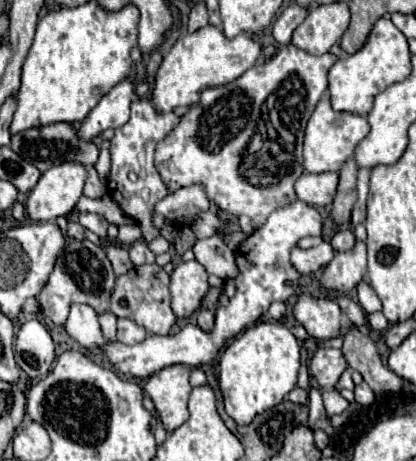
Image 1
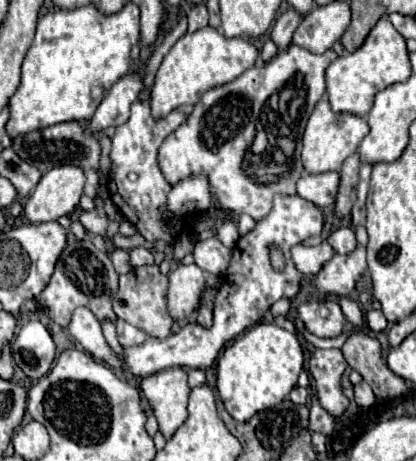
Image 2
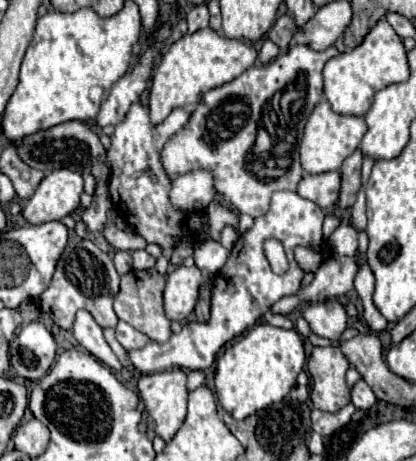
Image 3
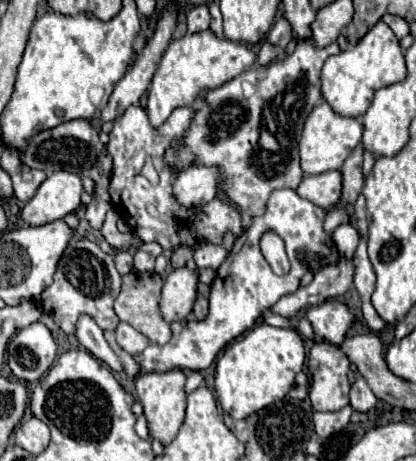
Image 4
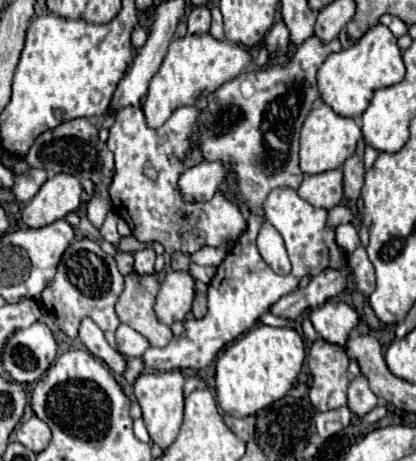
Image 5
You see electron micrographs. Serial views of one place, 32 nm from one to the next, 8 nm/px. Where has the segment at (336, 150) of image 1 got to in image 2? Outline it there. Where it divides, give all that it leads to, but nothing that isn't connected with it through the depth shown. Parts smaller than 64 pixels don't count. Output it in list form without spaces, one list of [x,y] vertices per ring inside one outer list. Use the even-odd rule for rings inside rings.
[[[322,96],[322,100],[316,104],[306,130],[302,138],[302,166],[310,174],[320,174],[328,170],[340,170],[342,162],[358,150],[360,140],[368,134],[368,124],[364,118],[354,116],[354,114],[336,114],[332,112],[328,98]]]

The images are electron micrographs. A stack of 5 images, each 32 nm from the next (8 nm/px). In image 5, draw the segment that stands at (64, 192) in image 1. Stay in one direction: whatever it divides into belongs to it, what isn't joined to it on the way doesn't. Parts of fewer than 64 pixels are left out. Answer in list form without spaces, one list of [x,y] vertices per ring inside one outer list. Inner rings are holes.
[[[58,174],[44,182],[38,194],[22,208],[22,222],[28,228],[44,228],[80,206],[82,186],[70,174]]]

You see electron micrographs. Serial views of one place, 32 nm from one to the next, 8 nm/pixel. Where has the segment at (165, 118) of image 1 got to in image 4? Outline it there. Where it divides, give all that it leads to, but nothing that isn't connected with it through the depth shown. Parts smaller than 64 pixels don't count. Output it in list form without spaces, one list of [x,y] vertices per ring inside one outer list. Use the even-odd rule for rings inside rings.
[[[130,106],[124,110],[120,118],[116,118],[108,142],[108,152],[114,158],[114,172],[110,180],[110,196],[114,210],[118,210],[126,224],[130,224],[134,236],[138,236],[142,242],[158,242],[164,250],[170,252],[180,246],[196,250],[202,242],[222,244],[226,232],[234,236],[240,236],[242,232],[240,212],[236,210],[234,204],[222,200],[220,196],[216,196],[210,204],[182,206],[172,194],[172,186],[176,182],[178,172],[166,162],[164,152],[170,150],[172,146],[174,148],[182,146],[182,138],[186,136],[194,120],[194,114],[196,110],[192,108],[176,108],[158,130],[148,124],[148,116],[142,106]],[[144,160],[152,160],[158,172],[158,182],[150,182],[142,174]]]

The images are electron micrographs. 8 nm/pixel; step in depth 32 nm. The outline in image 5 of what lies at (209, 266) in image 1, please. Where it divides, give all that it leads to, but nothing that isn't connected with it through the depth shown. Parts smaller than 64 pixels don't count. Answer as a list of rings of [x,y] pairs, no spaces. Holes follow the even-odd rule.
[[[202,248],[200,252],[194,252],[190,260],[198,266],[220,266],[224,256],[226,256],[224,248]]]

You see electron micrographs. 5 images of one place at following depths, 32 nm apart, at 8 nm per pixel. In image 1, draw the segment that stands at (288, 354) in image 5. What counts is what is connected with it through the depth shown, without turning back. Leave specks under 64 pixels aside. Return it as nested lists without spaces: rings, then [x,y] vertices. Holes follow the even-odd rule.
[[[258,322],[226,346],[218,366],[218,386],[226,412],[236,420],[236,424],[250,424],[256,414],[280,404],[280,400],[284,400],[284,396],[296,386],[300,370],[300,344],[286,326],[278,322]]]

